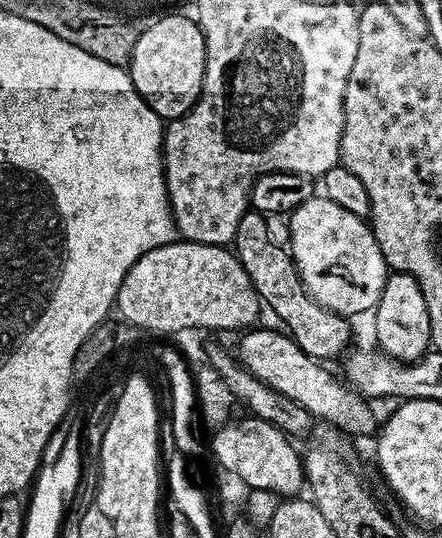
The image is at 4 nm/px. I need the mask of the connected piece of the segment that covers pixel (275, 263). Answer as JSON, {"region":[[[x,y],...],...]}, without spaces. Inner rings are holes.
{"region":[[[250,208],[240,220],[240,224],[236,224],[232,249],[237,254],[244,272],[248,272],[248,280],[252,280],[259,299],[265,305],[266,302],[270,305],[271,312],[283,322],[281,325],[308,357],[327,360],[326,358],[336,357],[338,353],[341,355],[351,345],[351,323],[336,312],[322,307],[305,290],[289,249],[285,245],[277,246],[274,243],[270,226],[266,222],[269,222],[267,215],[259,214],[257,210]]]}

